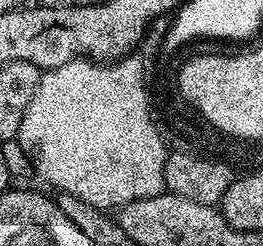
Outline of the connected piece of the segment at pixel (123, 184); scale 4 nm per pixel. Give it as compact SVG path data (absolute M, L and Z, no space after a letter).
M80 58L65 62L65 66L46 69L39 77L37 94L33 94L33 102L29 102L29 110L25 110L25 118L21 118L21 126L17 137L21 149L25 150L29 162L32 163L34 175L38 179L43 179L45 183L52 184L55 190L67 192L81 202L89 202L94 208L104 210L117 210L122 204L128 204L141 198L158 196L160 192L164 191L163 171L165 170L165 158L169 149L164 143L164 133L159 128L153 130L147 125L147 104L141 92L146 90L148 85L143 79L145 79L145 73L139 58L124 58L114 62L96 62Z

